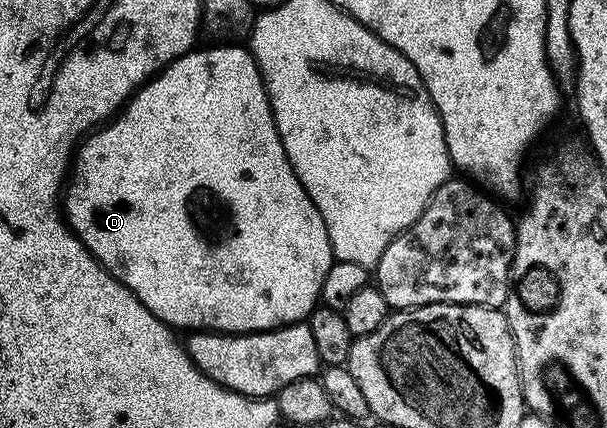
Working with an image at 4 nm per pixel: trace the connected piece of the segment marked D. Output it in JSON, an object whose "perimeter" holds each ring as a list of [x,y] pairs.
{"perimeter":[[[218,43],[213,46],[215,49],[195,48],[183,53],[151,77],[122,106],[116,119],[95,128],[79,144],[72,158],[72,176],[64,189],[64,220],[84,243],[86,250],[117,281],[125,281],[136,299],[140,299],[140,303],[144,303],[144,307],[148,307],[156,319],[178,331],[266,333],[270,329],[280,329],[283,325],[305,322],[319,304],[324,275],[328,275],[336,260],[328,239],[328,227],[324,227],[324,219],[316,203],[312,203],[286,158],[284,143],[276,131],[270,96],[266,94],[266,85],[258,70],[255,54],[250,54],[240,46],[238,43]]]}

